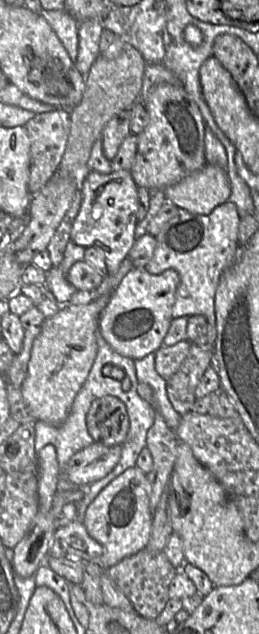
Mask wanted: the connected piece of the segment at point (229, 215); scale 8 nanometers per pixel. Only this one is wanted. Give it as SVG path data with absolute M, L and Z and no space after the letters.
M229 201L217 206L209 215L195 215L179 208L177 215L155 237L154 255L145 267L152 275L159 275L168 269L179 273L180 284L172 307L172 318L204 316L209 343L213 343L217 336L215 295L222 276L236 261L240 221L236 205Z

